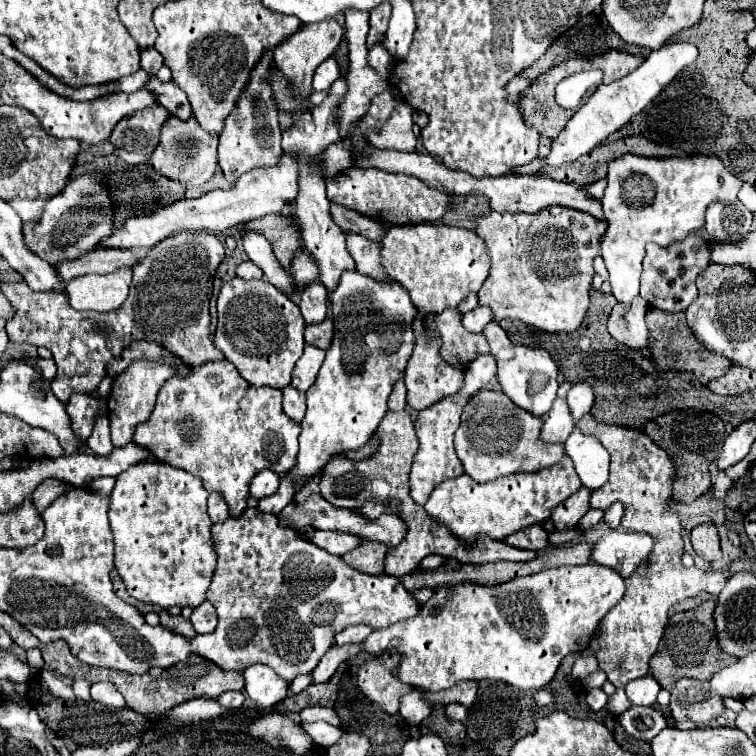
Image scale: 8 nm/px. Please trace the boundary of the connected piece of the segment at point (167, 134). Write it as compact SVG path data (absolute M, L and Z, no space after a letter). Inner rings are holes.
M171 116L163 126L161 126L161 138L159 138L159 146L153 150L149 164L161 174L167 176L169 180L181 182L183 186L187 184L205 184L215 176L217 170L217 162L207 162L205 158L205 146L213 148L217 142L215 134L205 134L205 130L201 130L201 124L191 116L189 120L179 120L175 116Z

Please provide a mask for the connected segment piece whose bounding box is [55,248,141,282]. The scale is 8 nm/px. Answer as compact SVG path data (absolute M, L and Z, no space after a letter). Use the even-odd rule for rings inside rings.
M95 248L87 254L83 254L77 260L61 262L57 264L57 274L61 282L69 282L71 278L83 276L83 274L109 274L117 268L135 266L141 258L131 248Z

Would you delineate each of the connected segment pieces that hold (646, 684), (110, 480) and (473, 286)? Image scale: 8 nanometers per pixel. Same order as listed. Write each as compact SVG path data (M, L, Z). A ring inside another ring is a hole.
M647 674L627 684L627 698L631 700L633 706L653 706L657 702L659 690L661 688L655 682L655 678Z
M99 477L94 479L89 488L101 495L109 495L115 485L115 478L113 477Z
M445 224L395 226L383 238L383 266L411 296L423 312L455 308L467 294L477 292L489 274L489 254L473 230Z

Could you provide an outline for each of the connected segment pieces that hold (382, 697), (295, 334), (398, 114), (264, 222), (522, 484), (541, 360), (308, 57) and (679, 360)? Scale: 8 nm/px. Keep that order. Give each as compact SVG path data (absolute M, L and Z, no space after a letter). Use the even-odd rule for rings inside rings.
M387 651L371 661L365 662L356 675L356 685L371 702L379 704L387 714L399 712L401 696L415 690L413 686L403 684L393 674L399 665L400 655L395 651Z
M235 276L221 288L217 298L217 310L219 310L219 324L213 342L219 346L219 350L223 350L225 358L237 366L239 374L253 386L277 386L277 388L289 386L293 366L301 358L305 348L303 340L305 322L297 304L267 280L243 280Z
M401 102L387 120L387 124L381 128L381 132L369 132L367 140L379 148L391 148L399 152L415 152L417 136L413 134L413 108L407 102Z
M269 214L265 218L245 222L243 228L245 228L245 232L261 232L269 240L279 264L285 266L285 270L289 268L293 250L297 250L297 246L301 246L301 242L299 242L297 230L289 230L289 226L285 226L285 222L281 222L281 214Z
M563 456L561 462L549 468L541 468L537 472L515 472L485 484L475 482L467 474L449 478L431 492L423 508L435 522L441 522L455 538L471 546L471 542L475 542L481 534L487 534L493 540L505 540L509 534L521 528L547 520L551 516L551 510L579 488L581 480L577 478L573 462Z
M489 322L483 328L483 336L491 348L491 354L497 360L497 380L503 386L503 392L513 400L515 406L531 412L533 416L545 414L553 404L553 400L557 398L557 388L559 388L557 366L551 354L543 348L513 346L511 340L507 338L507 332L497 322Z
M337 20L309 24L309 26L303 24L293 36L289 36L285 42L281 42L281 46L275 48L275 52L273 52L273 66L285 78L287 88L289 88L289 96L293 100L301 102L313 92L311 82L313 82L315 68L321 62L325 62L327 58L333 56L333 52L339 46L341 38L343 38L343 28L337 24Z
M649 308L647 324L653 338L653 348L649 348L649 352L657 364L657 370L687 370L687 372L693 372L701 384L707 384L709 380L725 374L733 366L733 362L709 352L703 344L699 344L695 336L689 332L687 324L675 324L675 322L683 322L683 316L685 312L673 314L673 312L661 312L659 308Z

